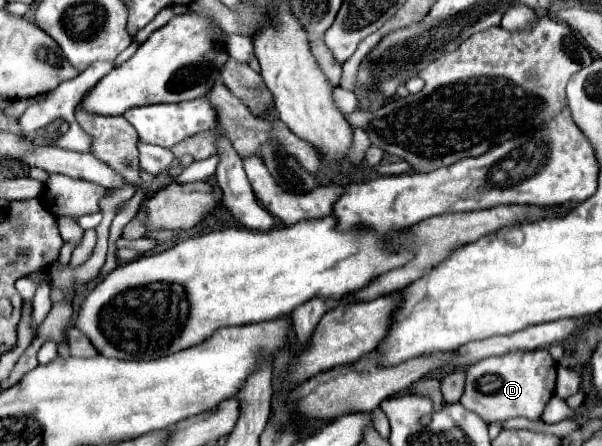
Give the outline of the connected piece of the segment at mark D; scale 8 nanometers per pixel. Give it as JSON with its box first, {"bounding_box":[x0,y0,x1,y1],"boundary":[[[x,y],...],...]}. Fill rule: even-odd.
{"bounding_box":[460,348,556,424],"boundary":[[[544,348],[512,350],[502,356],[484,358],[464,370],[466,380],[460,404],[476,412],[488,424],[492,420],[510,420],[516,416],[538,420],[546,402],[554,394],[556,370],[556,360]]]}

